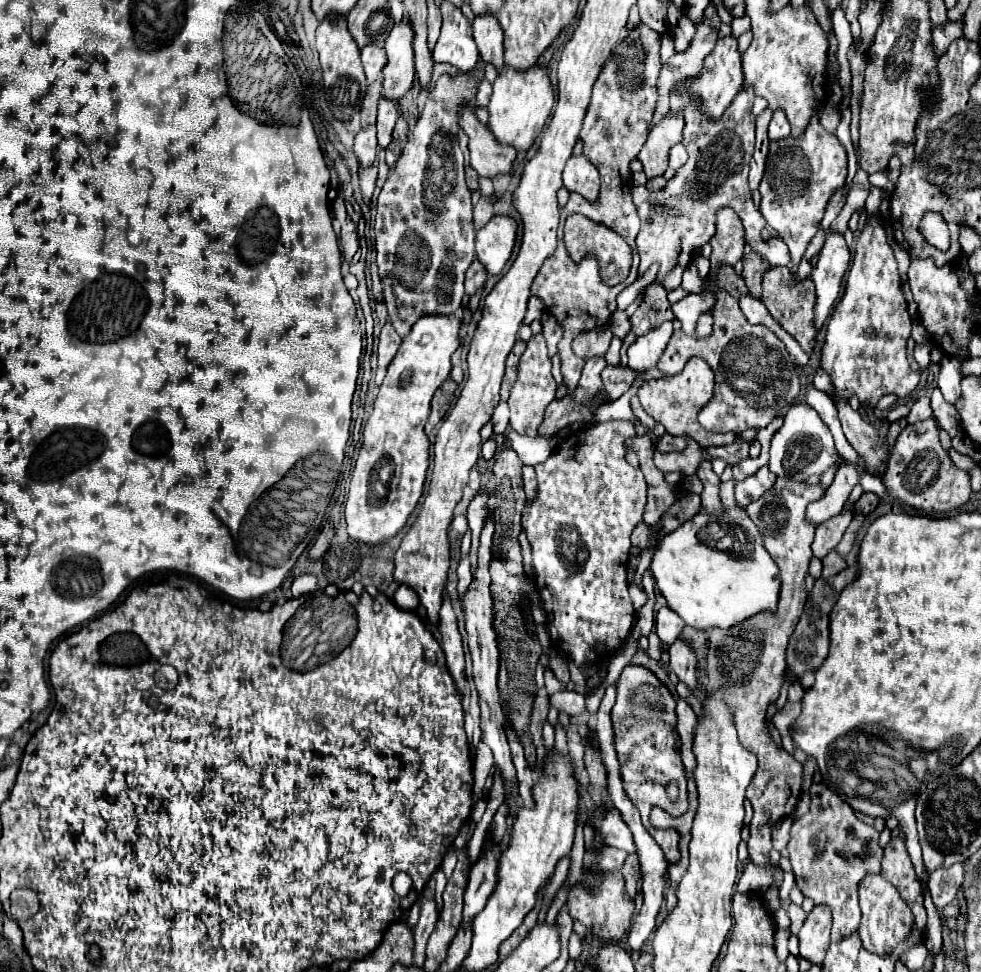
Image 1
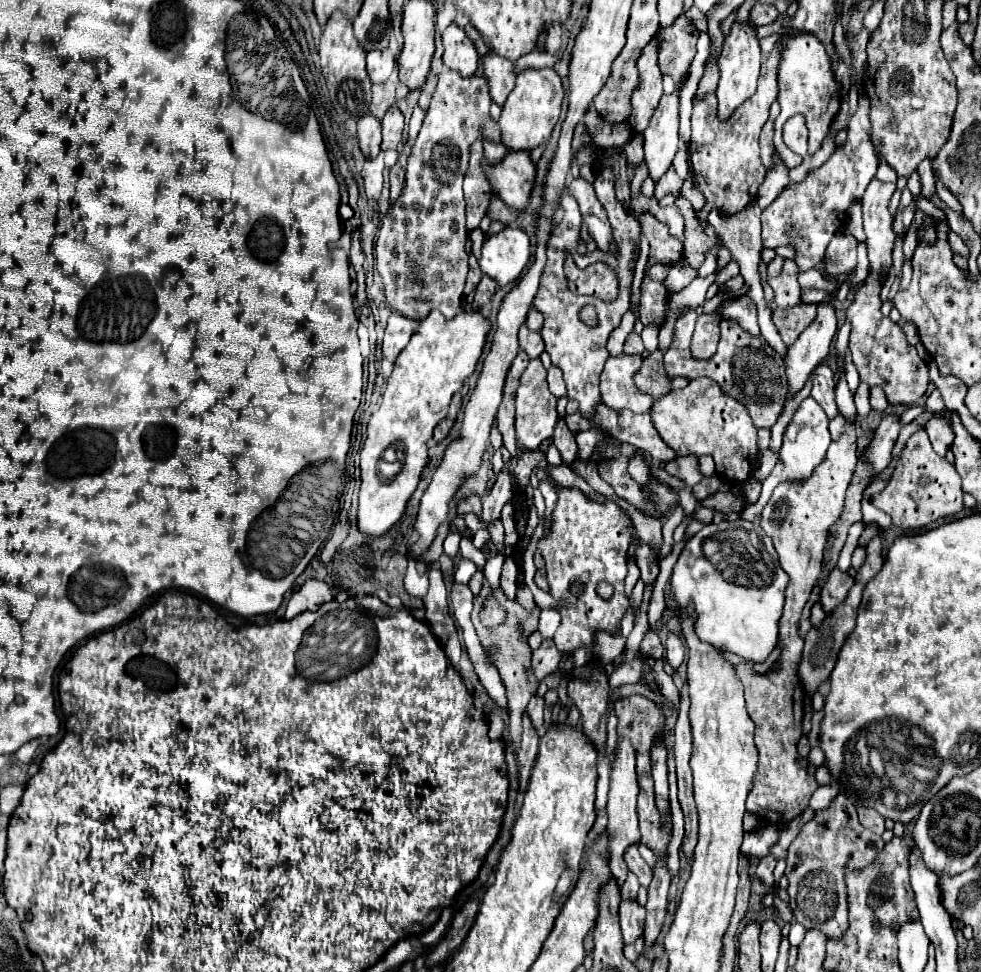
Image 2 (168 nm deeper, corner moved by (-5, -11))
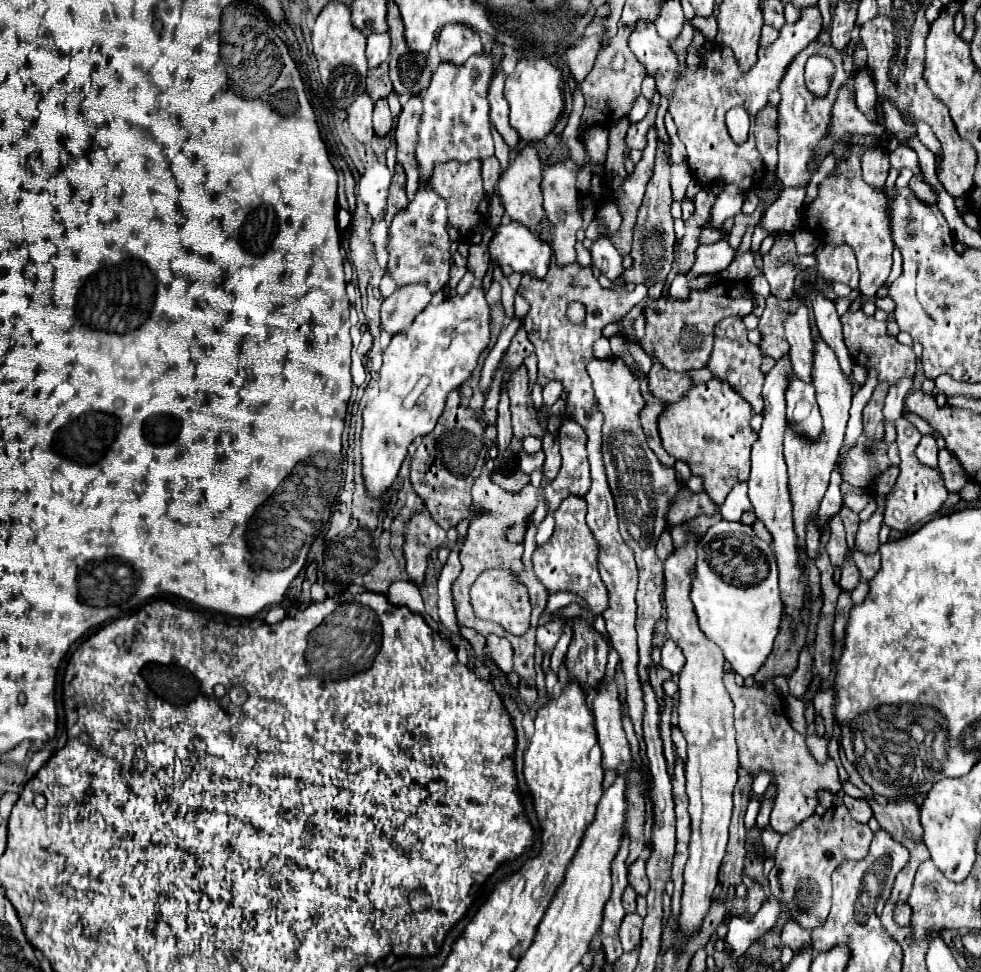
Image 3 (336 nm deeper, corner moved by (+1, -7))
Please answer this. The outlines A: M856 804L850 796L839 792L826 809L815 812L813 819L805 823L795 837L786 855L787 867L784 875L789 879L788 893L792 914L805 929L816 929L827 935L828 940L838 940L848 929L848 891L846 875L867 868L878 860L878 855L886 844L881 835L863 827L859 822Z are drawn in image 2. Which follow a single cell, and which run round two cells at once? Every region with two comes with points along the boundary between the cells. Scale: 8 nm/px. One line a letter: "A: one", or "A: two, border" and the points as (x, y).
A: one

